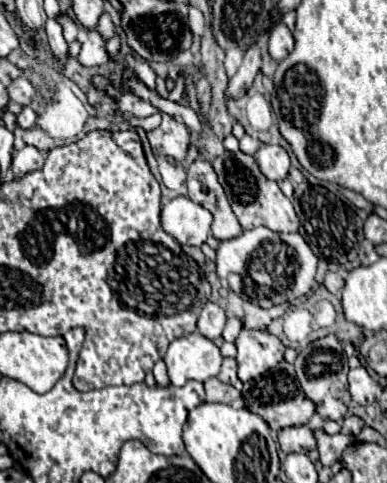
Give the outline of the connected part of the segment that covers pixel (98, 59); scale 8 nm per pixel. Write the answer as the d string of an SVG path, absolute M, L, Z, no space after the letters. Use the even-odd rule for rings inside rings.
M97 30L87 32L87 40L81 44L81 52L79 52L77 60L81 66L87 66L87 68L107 64L109 56L105 52L105 40L99 36Z

